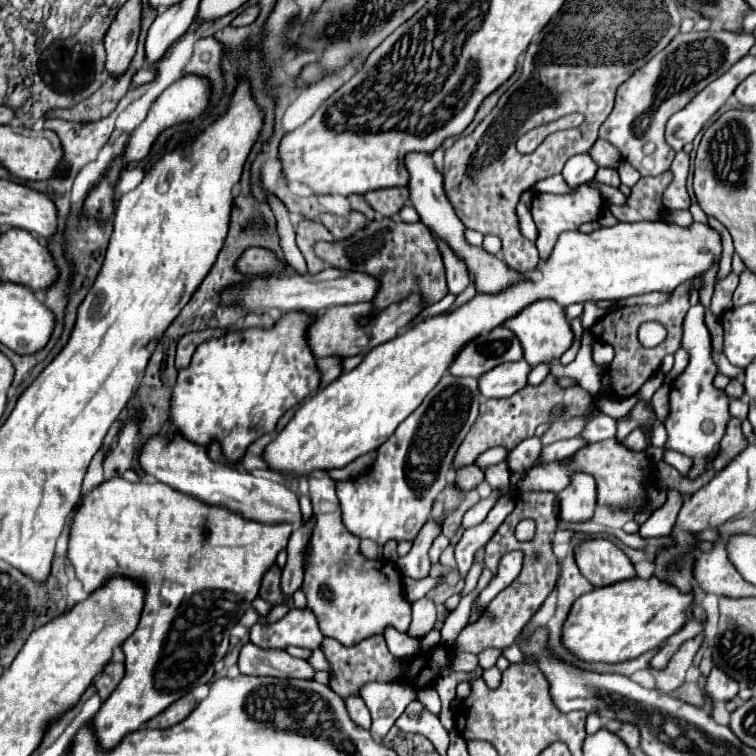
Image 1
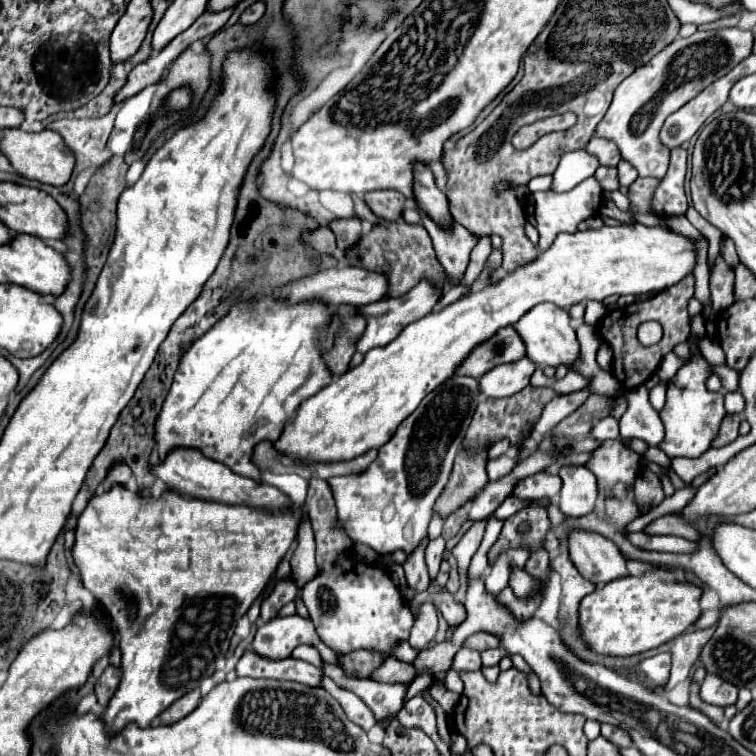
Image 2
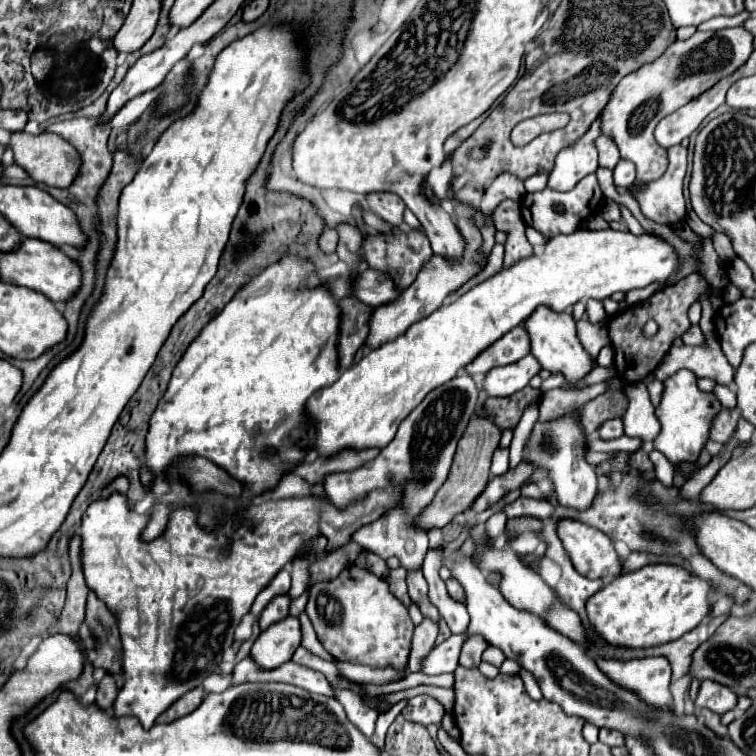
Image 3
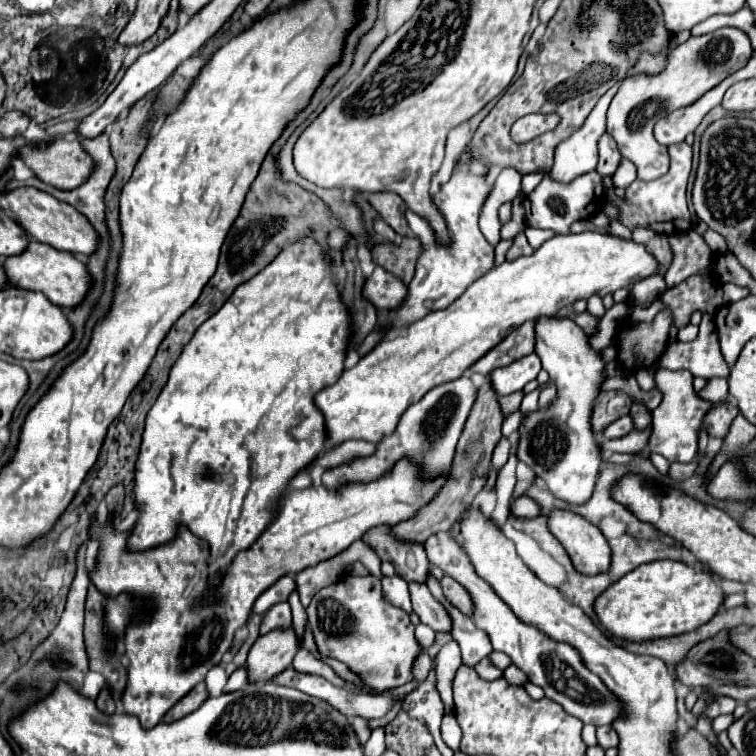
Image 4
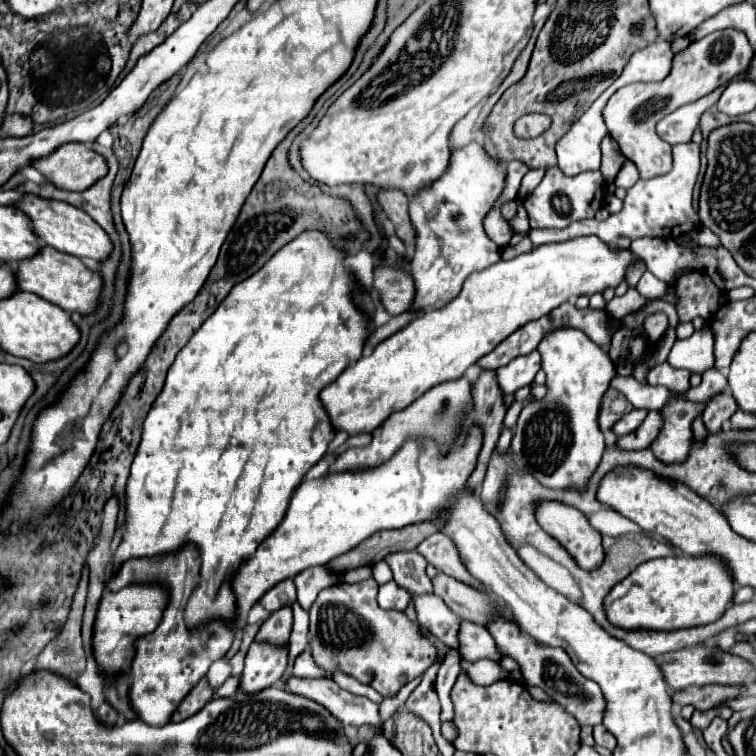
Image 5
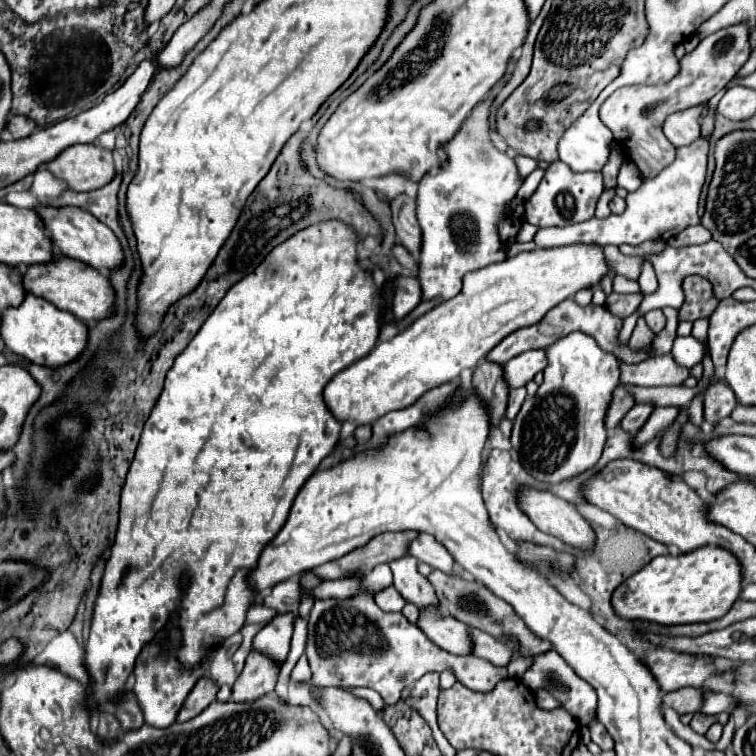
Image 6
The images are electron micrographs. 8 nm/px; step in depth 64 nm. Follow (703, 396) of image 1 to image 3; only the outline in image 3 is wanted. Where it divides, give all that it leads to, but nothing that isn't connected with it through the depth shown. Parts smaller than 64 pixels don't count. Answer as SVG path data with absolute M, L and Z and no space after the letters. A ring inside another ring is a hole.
M678 370L674 376L670 376L668 382L664 382L664 396L656 410L656 416L662 424L662 432L654 440L654 448L660 450L672 464L684 460L696 462L710 438L710 424L714 422L714 416L720 410L722 404L714 394L706 394L698 390L698 378L694 376L694 372Z

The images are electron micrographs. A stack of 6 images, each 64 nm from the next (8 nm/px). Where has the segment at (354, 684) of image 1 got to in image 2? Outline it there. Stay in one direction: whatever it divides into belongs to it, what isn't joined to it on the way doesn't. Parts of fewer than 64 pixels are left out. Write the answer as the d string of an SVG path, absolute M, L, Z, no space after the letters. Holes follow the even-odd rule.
M358 650L358 652L350 652L346 656L338 654L338 666L344 670L346 676L350 678L370 678L374 670L378 670L384 664L386 656L382 656L382 652L366 652L366 650Z

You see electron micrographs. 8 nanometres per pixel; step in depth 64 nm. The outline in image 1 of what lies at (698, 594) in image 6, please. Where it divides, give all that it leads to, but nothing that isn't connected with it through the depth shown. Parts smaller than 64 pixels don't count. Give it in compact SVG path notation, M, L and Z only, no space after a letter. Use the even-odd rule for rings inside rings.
M632 578L618 584L610 584L604 588L596 588L584 596L580 596L572 608L570 616L566 618L562 626L562 644L580 660L584 662L606 662L606 664L618 664L632 658L638 658L640 654L654 650L660 642L664 642L668 636L672 636L676 630L684 624L684 614L692 606L692 594L682 594L678 588L660 582L658 578L642 580Z

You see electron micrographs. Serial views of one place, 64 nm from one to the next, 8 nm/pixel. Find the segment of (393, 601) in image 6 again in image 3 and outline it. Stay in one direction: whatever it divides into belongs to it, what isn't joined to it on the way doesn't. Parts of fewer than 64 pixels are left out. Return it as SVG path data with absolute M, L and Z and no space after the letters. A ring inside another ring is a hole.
M402 566L396 570L390 570L390 574L386 576L386 582L390 584L392 594L396 594L406 606L410 604L410 596L406 592L406 572L402 572Z

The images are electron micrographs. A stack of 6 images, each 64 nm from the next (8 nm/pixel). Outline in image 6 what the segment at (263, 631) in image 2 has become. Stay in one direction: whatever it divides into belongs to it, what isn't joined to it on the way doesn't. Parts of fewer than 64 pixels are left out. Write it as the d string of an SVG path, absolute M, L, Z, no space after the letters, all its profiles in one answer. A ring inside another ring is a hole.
M250 652L246 658L246 666L238 680L232 686L232 698L236 702L252 702L274 690L280 674L280 664L274 660L266 660L262 652Z

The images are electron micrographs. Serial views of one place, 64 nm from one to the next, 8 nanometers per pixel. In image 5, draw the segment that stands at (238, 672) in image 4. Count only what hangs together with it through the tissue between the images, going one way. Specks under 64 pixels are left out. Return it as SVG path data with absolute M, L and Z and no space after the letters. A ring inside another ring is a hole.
M232 676L232 678L228 678L222 686L220 686L220 690L218 690L218 696L232 696L232 694L236 694L236 690L238 690L238 684L240 684L240 678L238 676Z

